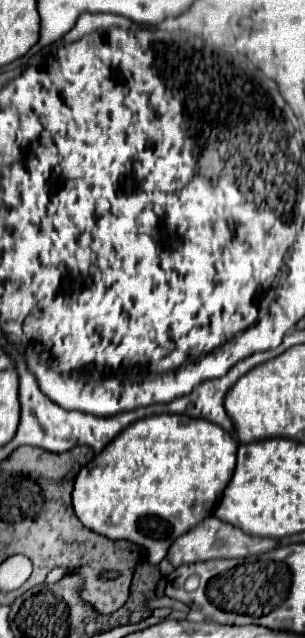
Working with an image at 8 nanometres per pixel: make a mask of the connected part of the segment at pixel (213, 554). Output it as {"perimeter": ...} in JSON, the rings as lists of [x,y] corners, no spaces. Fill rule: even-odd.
{"perimeter":[[[207,516],[207,520],[199,522],[195,528],[191,528],[191,532],[185,532],[183,536],[179,536],[179,540],[175,540],[175,544],[171,544],[171,548],[167,550],[167,560],[179,568],[181,564],[193,564],[193,562],[203,562],[203,560],[213,560],[213,558],[245,558],[245,556],[255,556],[255,554],[263,554],[269,552],[277,546],[277,540],[273,538],[259,538],[259,536],[249,536],[243,530],[239,530],[237,526],[231,526],[215,516]]]}

